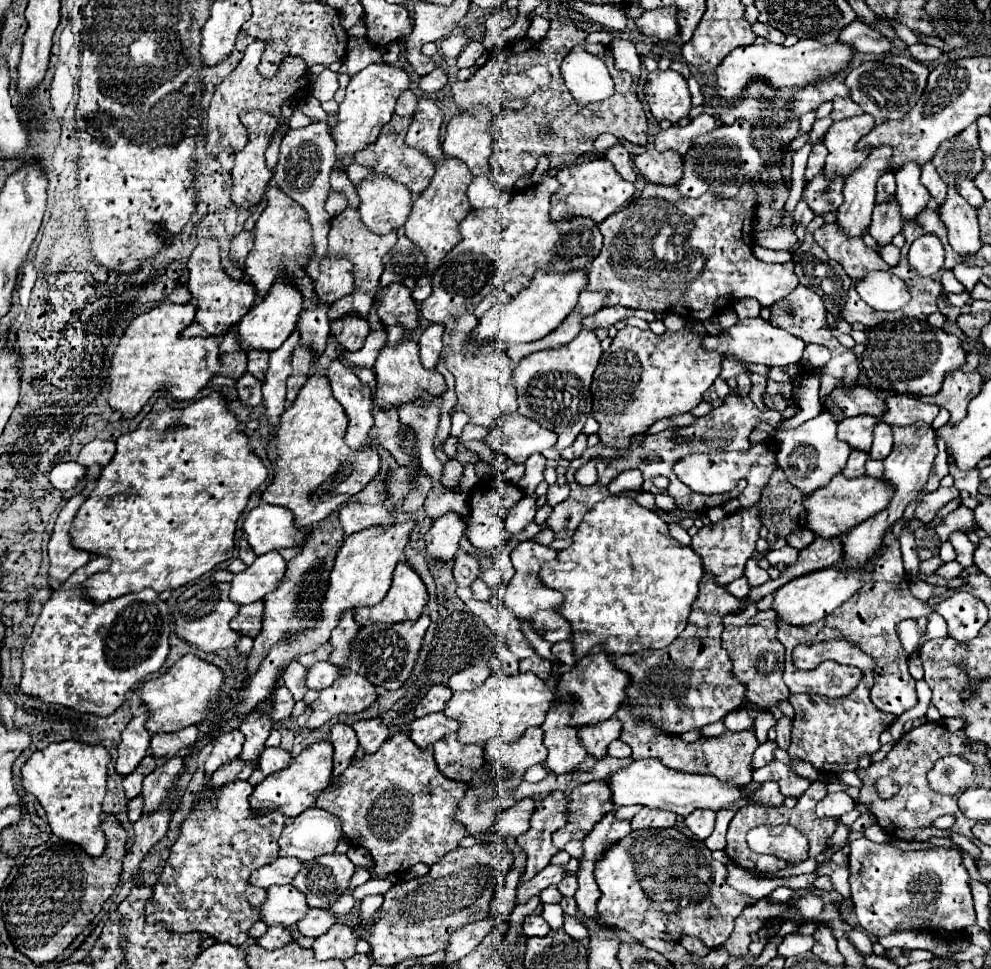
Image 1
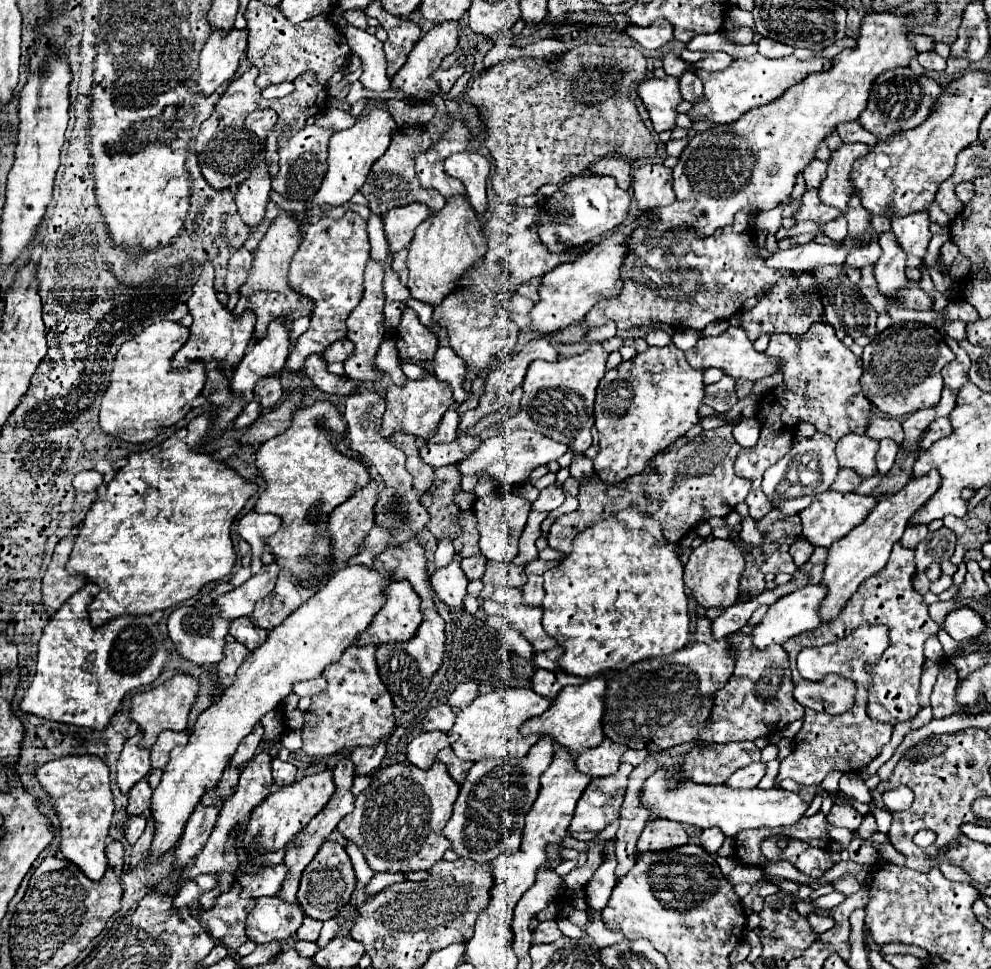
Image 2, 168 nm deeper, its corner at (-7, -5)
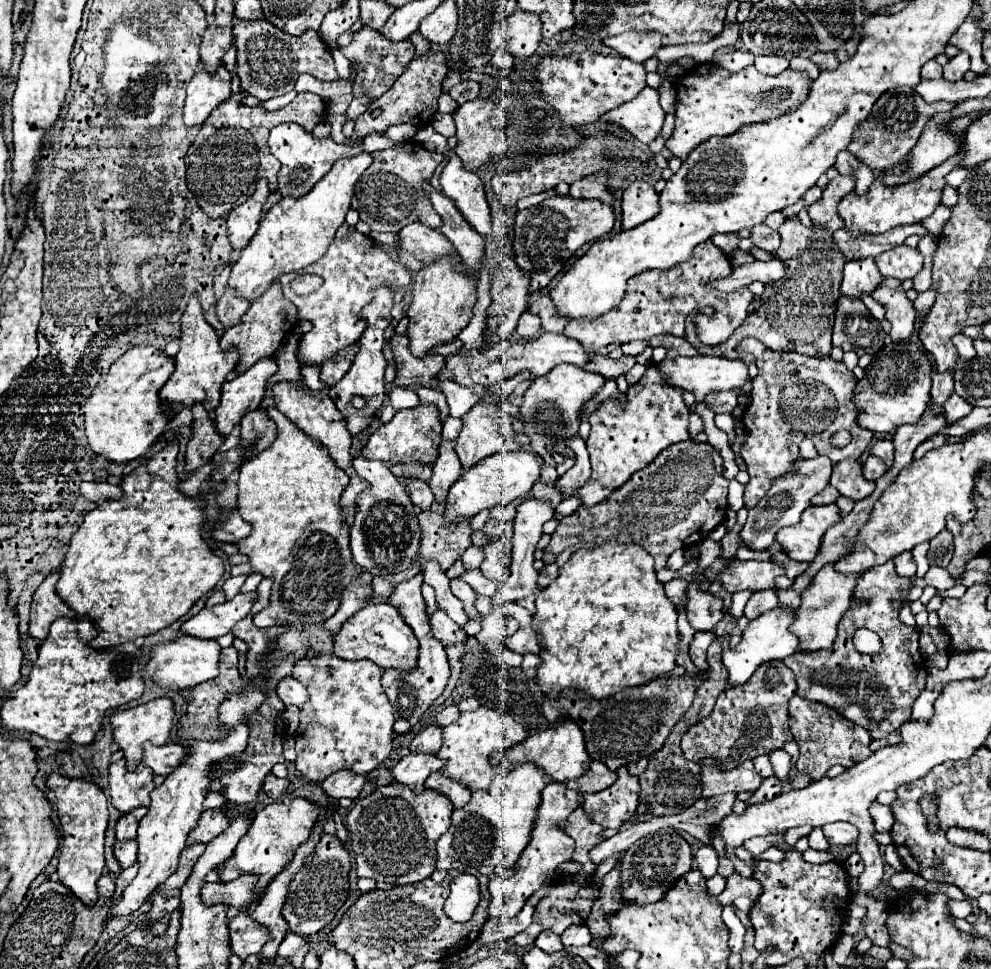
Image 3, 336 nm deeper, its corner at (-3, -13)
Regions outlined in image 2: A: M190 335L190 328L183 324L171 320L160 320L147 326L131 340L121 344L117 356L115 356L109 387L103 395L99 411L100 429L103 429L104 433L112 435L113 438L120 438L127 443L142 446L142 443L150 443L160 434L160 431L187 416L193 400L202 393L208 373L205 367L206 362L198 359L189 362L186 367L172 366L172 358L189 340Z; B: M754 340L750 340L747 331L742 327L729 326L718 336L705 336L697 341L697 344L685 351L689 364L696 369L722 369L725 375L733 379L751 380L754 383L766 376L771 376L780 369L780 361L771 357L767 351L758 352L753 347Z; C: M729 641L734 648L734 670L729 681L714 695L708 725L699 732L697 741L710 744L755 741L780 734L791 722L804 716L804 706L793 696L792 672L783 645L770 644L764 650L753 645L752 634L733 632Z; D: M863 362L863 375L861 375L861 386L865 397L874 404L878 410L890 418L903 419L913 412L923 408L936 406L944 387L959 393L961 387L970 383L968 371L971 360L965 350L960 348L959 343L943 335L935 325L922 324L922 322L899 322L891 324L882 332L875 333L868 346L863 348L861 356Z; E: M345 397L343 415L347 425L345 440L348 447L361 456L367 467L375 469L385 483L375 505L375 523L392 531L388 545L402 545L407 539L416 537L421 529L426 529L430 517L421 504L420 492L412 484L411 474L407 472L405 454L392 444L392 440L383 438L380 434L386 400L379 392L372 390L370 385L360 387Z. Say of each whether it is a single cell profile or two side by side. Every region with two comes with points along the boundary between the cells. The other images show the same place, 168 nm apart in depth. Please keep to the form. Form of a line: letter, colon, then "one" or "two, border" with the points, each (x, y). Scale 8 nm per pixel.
A: one
B: one
C: one
D: two, border (945, 336), (944, 340), (954, 354), (954, 357), (940, 371), (944, 386)
E: one

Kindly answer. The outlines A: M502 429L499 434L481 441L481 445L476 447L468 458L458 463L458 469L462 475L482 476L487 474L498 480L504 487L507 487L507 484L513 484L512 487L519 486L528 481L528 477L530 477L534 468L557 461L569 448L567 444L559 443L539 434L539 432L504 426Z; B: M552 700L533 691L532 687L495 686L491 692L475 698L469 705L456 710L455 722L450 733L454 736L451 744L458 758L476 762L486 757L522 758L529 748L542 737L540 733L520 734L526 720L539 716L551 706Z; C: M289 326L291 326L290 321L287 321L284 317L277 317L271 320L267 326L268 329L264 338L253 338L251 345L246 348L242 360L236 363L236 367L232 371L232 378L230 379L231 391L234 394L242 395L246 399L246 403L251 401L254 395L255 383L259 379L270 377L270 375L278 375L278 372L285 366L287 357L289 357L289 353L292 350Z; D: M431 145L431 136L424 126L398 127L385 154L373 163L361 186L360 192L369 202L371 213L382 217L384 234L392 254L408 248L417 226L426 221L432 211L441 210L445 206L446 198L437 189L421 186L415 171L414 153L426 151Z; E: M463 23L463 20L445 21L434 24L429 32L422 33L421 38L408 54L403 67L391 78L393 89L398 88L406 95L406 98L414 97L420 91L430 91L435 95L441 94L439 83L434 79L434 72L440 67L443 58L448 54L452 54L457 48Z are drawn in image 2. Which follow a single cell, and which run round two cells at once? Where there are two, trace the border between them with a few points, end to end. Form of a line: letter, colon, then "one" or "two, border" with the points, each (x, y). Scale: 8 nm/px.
A: one
B: one
C: one
D: two, border (431, 211), (420, 201), (413, 201), (404, 205), (393, 206), (382, 216)
E: one

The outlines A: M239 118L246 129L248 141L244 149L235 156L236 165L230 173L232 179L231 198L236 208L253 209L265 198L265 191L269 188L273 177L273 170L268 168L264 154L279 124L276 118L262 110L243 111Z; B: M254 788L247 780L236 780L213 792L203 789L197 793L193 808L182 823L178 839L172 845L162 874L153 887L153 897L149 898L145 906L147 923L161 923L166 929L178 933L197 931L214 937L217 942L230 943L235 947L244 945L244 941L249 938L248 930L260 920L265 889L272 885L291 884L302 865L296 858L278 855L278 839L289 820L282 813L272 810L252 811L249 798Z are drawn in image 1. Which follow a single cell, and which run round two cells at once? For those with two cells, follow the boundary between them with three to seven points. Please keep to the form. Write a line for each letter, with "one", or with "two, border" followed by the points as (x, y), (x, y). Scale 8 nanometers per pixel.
A: one
B: two, border (279, 856), (271, 862), (259, 866), (247, 878), (250, 884), (264, 889)

